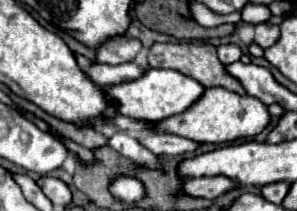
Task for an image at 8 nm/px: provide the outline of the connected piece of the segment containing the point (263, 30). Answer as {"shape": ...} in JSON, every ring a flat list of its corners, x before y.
{"shape":[[260,23,256,25,256,33,254,33,254,43,260,45,262,49,274,45,280,37,280,27,274,23]]}

